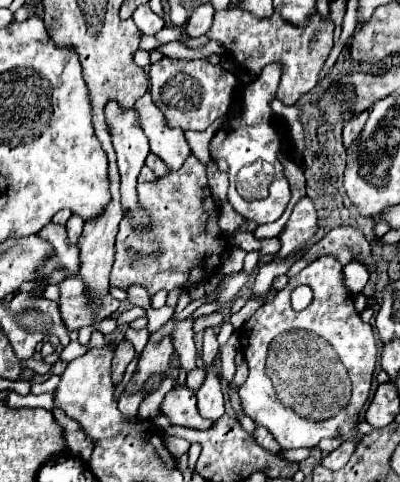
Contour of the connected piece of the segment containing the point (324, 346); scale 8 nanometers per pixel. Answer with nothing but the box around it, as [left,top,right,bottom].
[239,255,377,449]

